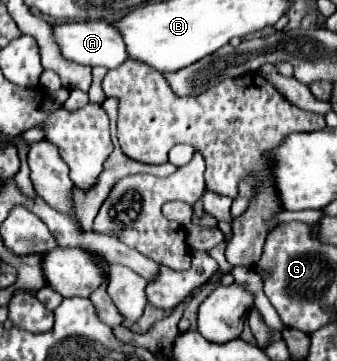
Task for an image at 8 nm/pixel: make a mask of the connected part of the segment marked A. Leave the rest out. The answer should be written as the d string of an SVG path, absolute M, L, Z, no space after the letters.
M72 21L62 25L52 25L52 33L54 33L54 41L58 41L62 57L68 57L74 63L90 65L90 67L102 65L106 69L114 69L128 59L120 33L112 29L106 21Z

